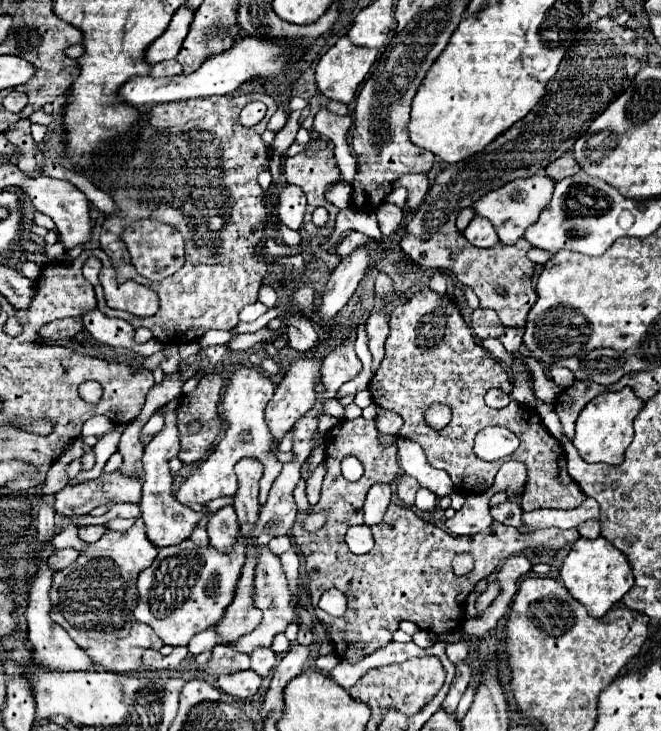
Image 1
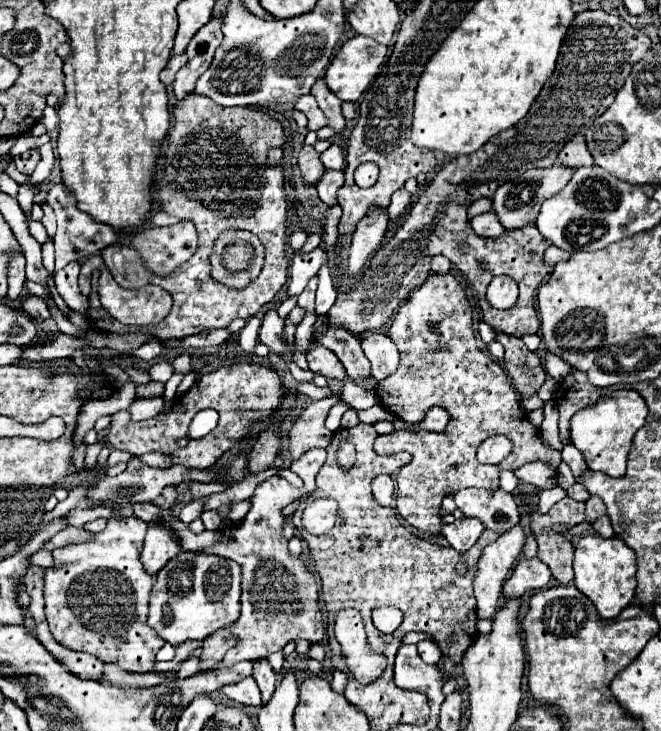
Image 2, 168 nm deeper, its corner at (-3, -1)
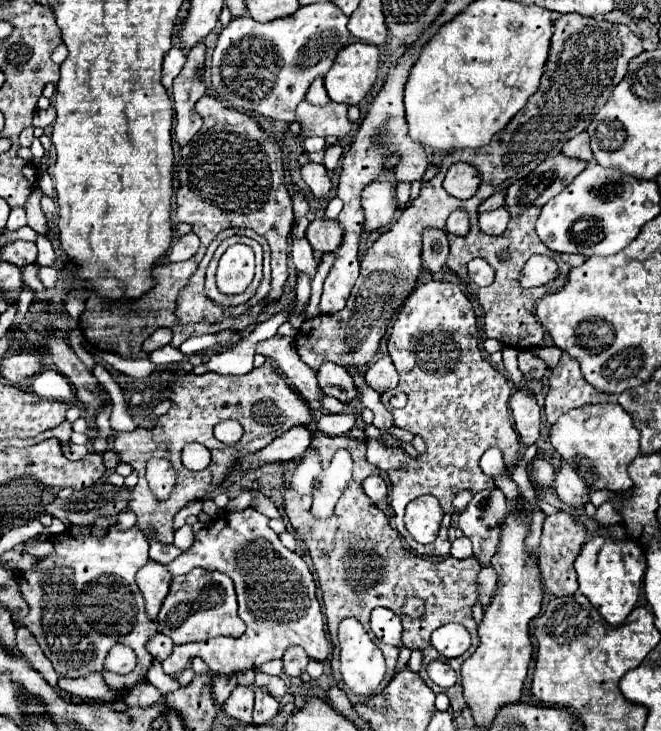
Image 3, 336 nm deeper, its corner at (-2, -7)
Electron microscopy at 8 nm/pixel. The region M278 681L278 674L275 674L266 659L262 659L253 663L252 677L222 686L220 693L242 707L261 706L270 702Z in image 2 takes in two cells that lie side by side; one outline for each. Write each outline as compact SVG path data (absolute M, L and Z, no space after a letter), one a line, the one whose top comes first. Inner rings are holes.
M262 659L253 663L252 678L254 682L257 682L257 687L261 692L262 705L267 704L276 690L279 681L278 674L275 674L266 659Z
M252 677L244 678L236 684L222 686L220 693L229 698L229 701L242 707L262 705L261 692L257 687L257 682L254 682Z

